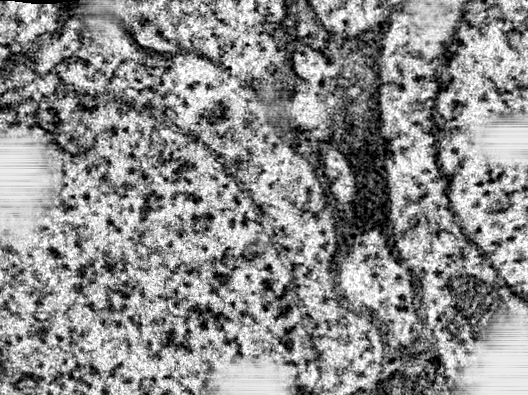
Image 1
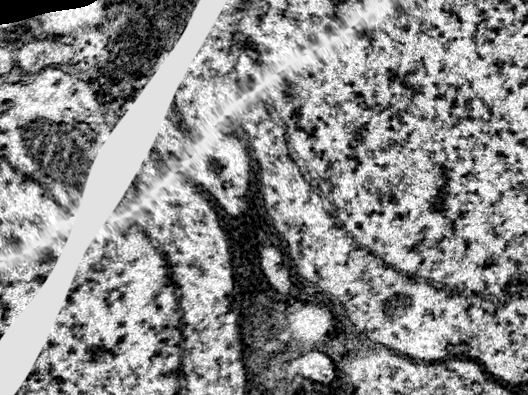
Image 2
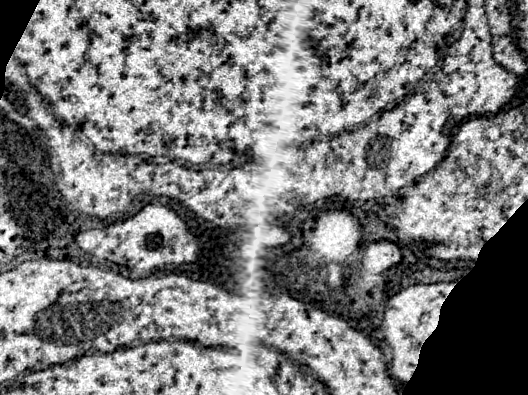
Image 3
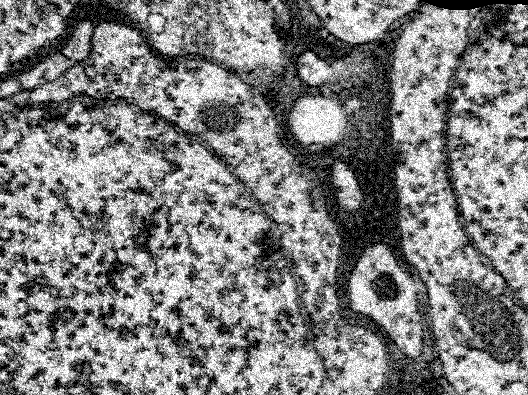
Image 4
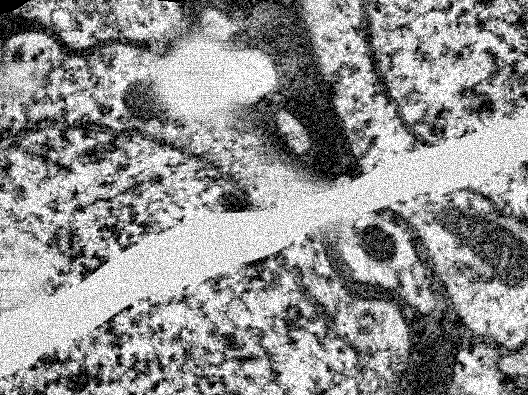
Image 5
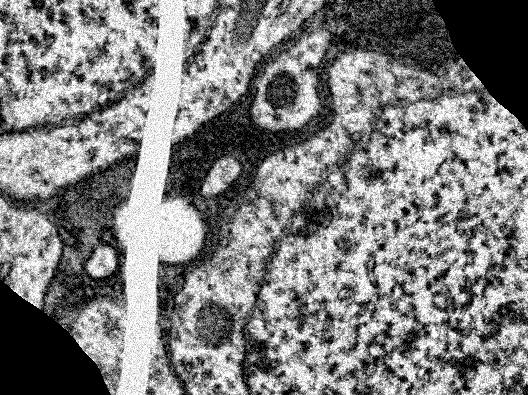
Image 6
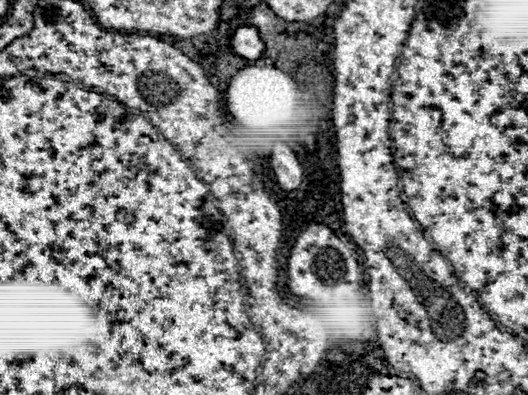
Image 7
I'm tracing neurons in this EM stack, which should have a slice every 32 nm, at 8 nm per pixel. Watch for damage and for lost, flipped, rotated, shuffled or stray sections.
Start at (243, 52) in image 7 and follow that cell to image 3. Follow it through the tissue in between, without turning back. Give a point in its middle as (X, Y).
(381, 255)

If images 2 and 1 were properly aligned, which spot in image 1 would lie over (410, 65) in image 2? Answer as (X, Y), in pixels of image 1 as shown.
(165, 354)

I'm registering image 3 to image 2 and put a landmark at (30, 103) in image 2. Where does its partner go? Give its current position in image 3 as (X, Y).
(17, 314)

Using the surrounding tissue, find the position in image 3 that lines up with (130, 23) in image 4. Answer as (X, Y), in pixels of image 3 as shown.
(504, 109)

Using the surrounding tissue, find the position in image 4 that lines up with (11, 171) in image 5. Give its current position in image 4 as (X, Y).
(74, 133)

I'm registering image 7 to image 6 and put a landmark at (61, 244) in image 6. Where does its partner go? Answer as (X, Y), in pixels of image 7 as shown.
(285, 17)

